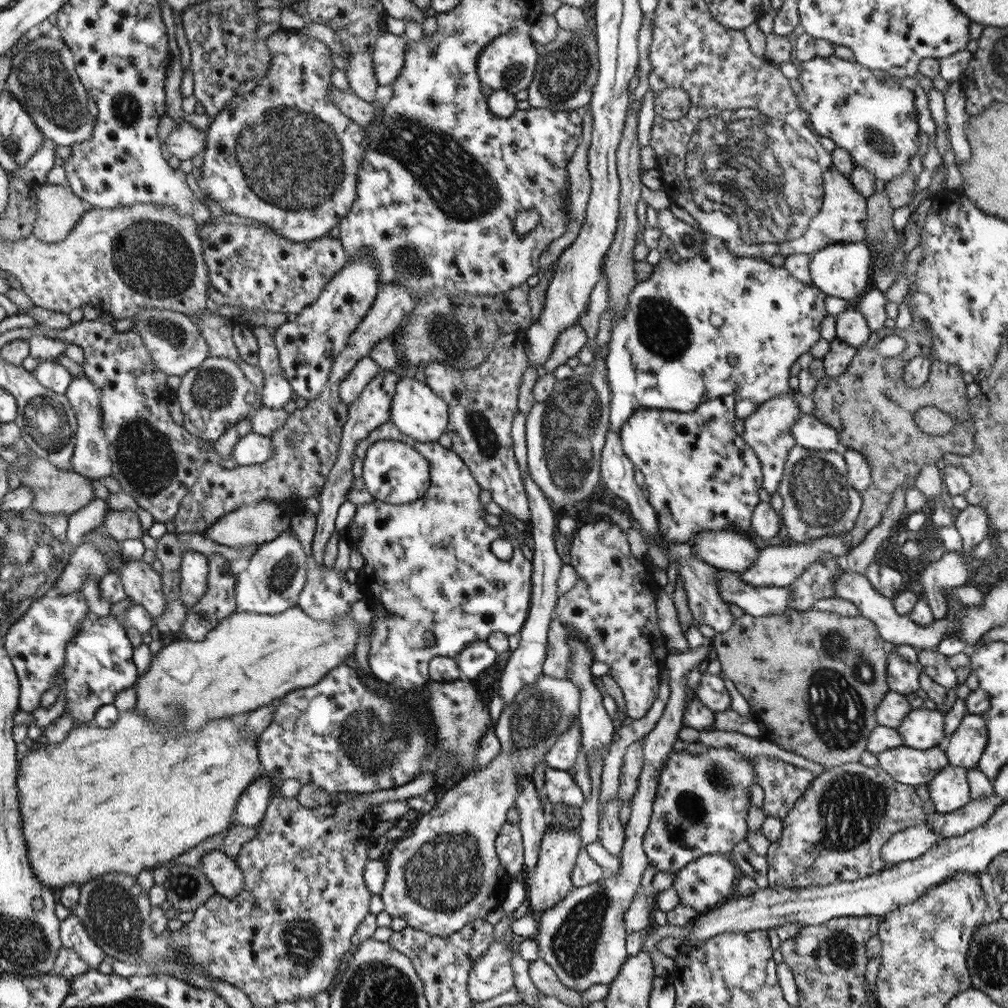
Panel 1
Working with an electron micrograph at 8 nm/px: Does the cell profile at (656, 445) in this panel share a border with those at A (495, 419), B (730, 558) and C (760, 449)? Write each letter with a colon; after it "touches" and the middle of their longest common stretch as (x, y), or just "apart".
A: apart
B: touches (705, 530)
C: touches (755, 455)

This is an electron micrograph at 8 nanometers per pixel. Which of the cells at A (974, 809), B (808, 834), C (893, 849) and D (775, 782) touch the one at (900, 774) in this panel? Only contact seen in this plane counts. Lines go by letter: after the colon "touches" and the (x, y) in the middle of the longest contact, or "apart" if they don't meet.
A: apart
B: touches (895, 779)
C: apart
D: apart

